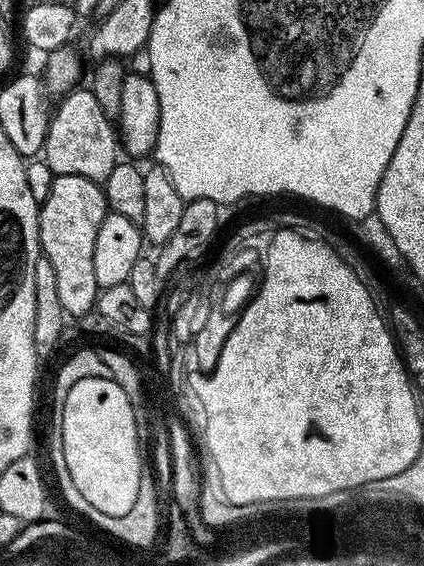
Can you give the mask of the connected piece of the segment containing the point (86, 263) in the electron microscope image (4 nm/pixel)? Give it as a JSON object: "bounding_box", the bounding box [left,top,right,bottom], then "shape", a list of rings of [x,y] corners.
{"bounding_box":[40,175,110,320],"shape":[[[55,175],[52,179],[50,197],[40,206],[40,248],[42,256],[50,260],[54,268],[54,281],[58,284],[58,300],[62,303],[65,315],[77,320],[84,313],[96,308],[96,295],[102,287],[94,280],[94,240],[98,240],[98,228],[102,228],[102,220],[110,209],[103,185],[94,180],[86,180],[86,176]]]}

